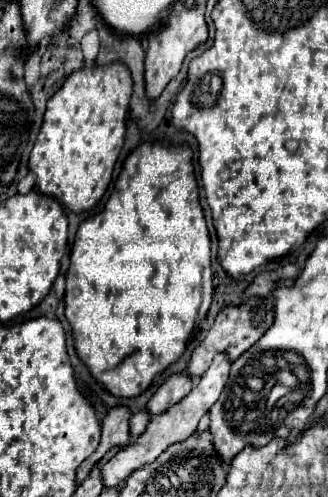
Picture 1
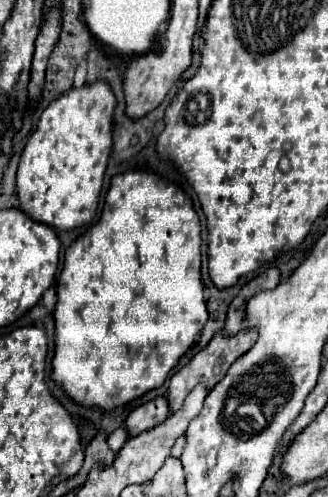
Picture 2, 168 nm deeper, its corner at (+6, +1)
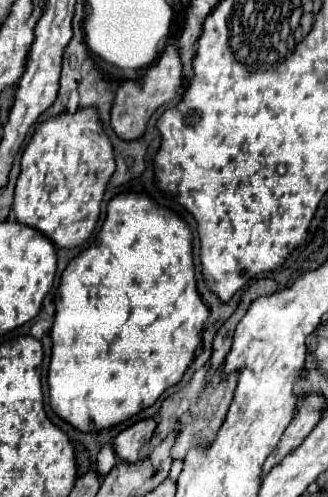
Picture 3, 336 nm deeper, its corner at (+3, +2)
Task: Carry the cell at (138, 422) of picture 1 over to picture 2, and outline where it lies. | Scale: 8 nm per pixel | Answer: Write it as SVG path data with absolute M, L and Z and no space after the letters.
M116 429L114 433L108 435L108 447L110 447L114 453L118 453L118 451L122 449L122 445L126 443L126 439L128 439L126 429Z

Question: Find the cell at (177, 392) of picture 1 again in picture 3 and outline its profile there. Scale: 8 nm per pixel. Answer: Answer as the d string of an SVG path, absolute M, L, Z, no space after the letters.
M145 418L121 430L113 440L117 456L127 462L141 460L143 454L149 450L149 442L155 434L155 428L157 428L157 422L153 418Z

